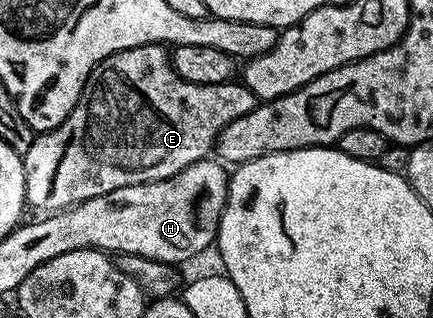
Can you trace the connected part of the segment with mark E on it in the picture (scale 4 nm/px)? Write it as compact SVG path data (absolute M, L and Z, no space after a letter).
M143 45L133 49L123 49L106 60L99 61L92 68L92 73L84 83L84 89L80 92L78 103L70 111L70 115L57 129L51 129L49 133L41 133L33 136L32 146L22 154L24 158L24 170L26 171L26 199L31 208L44 209L45 214L55 213L61 209L69 209L72 205L82 203L86 199L94 199L98 195L106 195L110 191L118 191L118 187L130 187L138 183L150 183L170 179L170 175L178 175L186 167L205 160L213 152L216 136L223 131L234 119L242 119L242 115L250 115L250 111L256 109L258 102L253 93L239 80L233 79L222 83L190 83L174 71L169 50L163 45Z

